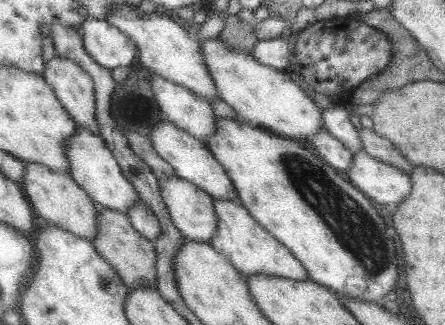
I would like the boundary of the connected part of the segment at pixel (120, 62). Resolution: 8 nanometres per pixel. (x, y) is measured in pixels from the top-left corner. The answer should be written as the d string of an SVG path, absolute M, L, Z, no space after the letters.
M91 17L81 28L89 53L110 70L133 66L142 54L137 42L109 19Z

